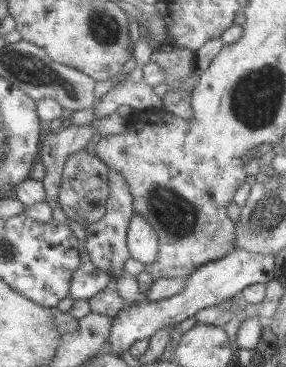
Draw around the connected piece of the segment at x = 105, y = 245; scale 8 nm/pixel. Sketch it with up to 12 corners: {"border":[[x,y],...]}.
{"border":[[110,173],[111,200],[85,227],[86,250],[103,271],[125,276],[136,216],[129,182]]}

